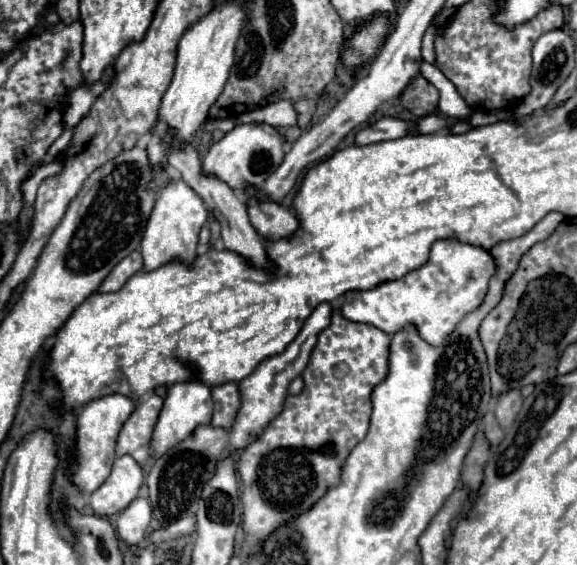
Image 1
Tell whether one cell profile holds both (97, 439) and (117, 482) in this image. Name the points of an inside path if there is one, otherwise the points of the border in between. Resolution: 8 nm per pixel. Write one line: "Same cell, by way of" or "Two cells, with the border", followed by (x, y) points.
Two cells, with the border (89, 495), (97, 490), (109, 477), (116, 457)

